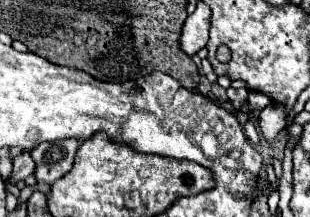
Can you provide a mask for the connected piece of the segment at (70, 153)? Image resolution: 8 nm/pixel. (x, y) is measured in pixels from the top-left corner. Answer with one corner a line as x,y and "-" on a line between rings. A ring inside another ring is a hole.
60,140
60,142
44,142
36,146
30,156
36,162
36,170
60,170
60,176
72,168
74,154
80,142
76,140

